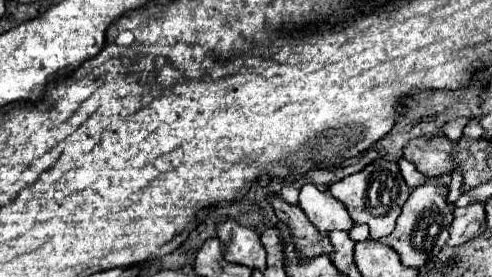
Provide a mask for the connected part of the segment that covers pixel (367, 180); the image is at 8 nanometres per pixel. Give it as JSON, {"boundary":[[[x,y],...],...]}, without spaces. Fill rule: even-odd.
{"boundary":[[[376,159],[372,161],[366,169],[352,173],[336,183],[332,183],[328,187],[328,191],[346,205],[350,217],[356,223],[366,223],[370,227],[370,237],[372,239],[380,239],[384,235],[388,235],[402,211],[402,205],[408,199],[408,185],[404,183],[400,169],[394,161],[386,161],[386,159]]]}

